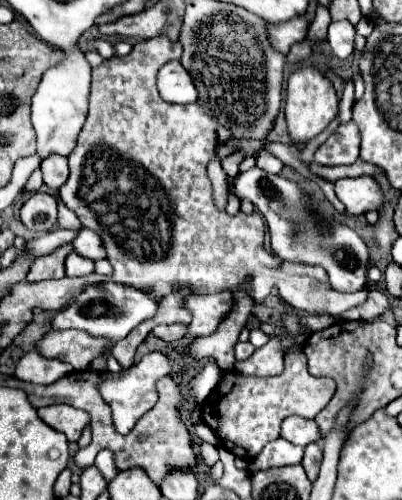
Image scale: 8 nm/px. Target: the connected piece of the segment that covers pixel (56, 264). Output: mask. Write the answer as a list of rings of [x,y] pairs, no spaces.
[[[59,246],[55,252],[35,258],[29,274],[27,274],[27,282],[39,282],[39,280],[47,280],[47,278],[63,278],[65,276],[65,258],[71,254],[73,246]]]

